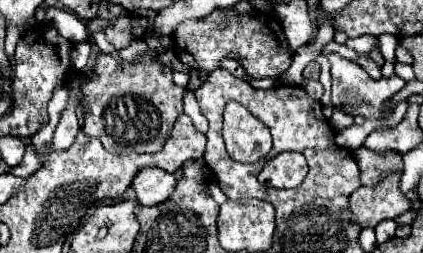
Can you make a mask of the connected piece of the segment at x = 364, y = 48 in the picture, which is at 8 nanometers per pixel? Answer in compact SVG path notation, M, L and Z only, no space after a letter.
M363 34L363 36L357 36L357 38L349 38L347 46L357 50L357 54L371 54L371 50L377 48L379 44L377 44L377 36Z

